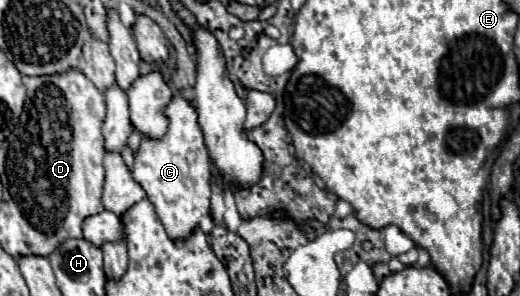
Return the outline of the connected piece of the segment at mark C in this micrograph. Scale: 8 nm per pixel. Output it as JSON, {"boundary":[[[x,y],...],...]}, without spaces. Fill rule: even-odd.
{"boundary":[[[180,91],[172,93],[170,103],[164,107],[164,115],[168,117],[166,135],[160,139],[142,135],[140,147],[134,155],[132,175],[154,203],[166,233],[172,239],[184,239],[194,231],[200,217],[210,213],[210,157],[202,141],[196,109]]]}

